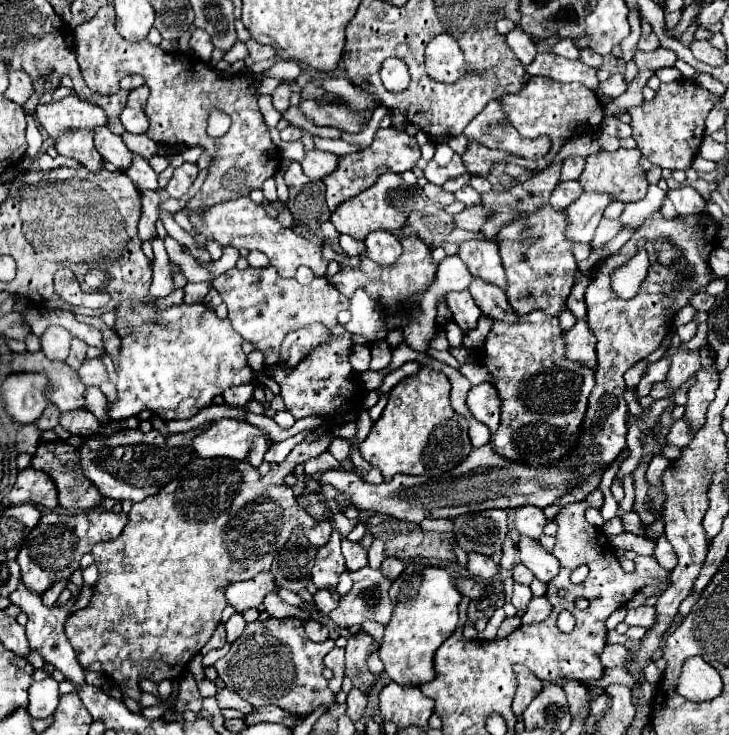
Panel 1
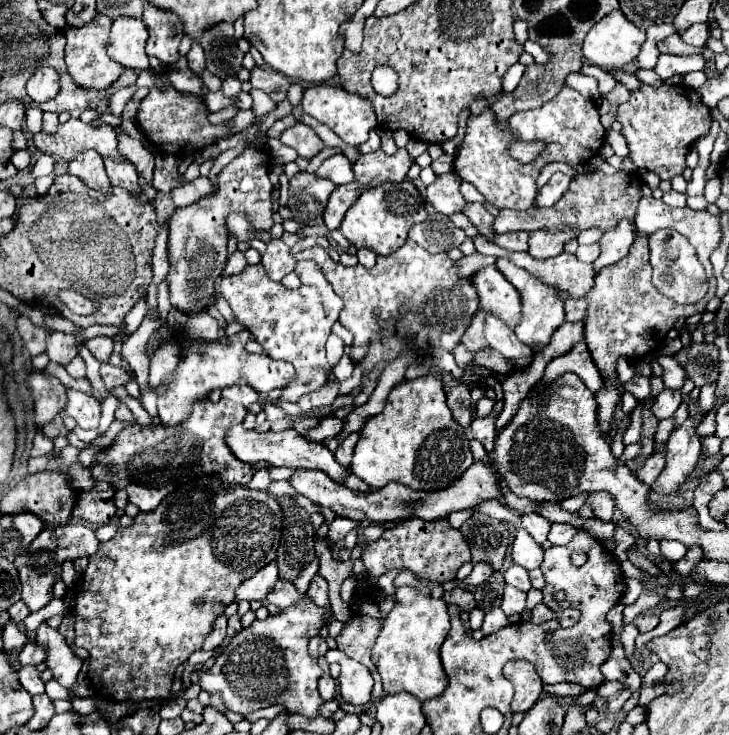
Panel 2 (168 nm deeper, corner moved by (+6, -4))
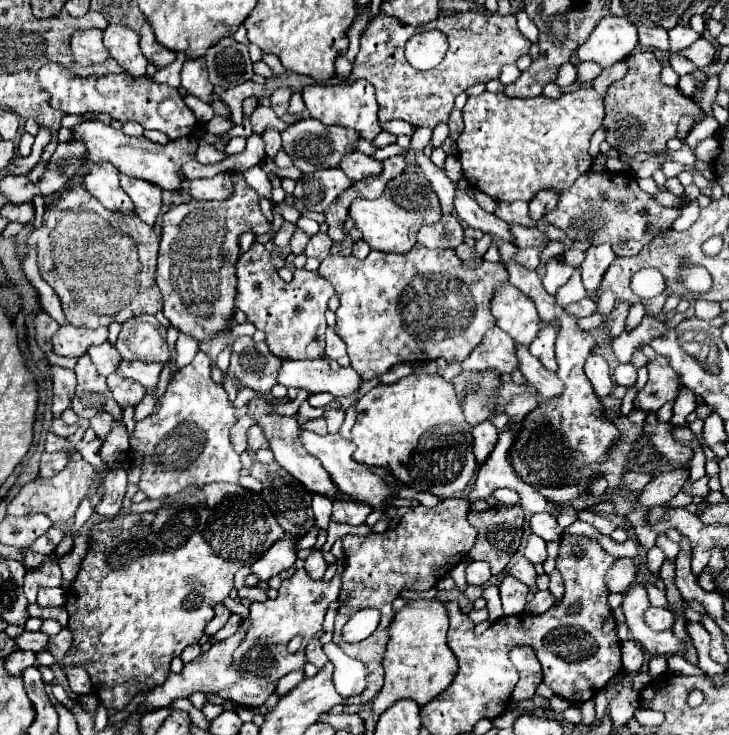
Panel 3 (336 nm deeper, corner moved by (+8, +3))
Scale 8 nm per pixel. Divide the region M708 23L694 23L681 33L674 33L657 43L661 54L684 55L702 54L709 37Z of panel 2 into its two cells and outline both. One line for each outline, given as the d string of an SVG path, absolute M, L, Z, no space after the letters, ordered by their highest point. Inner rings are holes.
M694 23L684 29L680 36L683 37L685 43L691 46L705 47L709 37L709 30L708 23Z
M680 33L671 34L668 38L663 39L657 43L658 51L661 54L684 55L702 54L704 47L691 46L684 42Z

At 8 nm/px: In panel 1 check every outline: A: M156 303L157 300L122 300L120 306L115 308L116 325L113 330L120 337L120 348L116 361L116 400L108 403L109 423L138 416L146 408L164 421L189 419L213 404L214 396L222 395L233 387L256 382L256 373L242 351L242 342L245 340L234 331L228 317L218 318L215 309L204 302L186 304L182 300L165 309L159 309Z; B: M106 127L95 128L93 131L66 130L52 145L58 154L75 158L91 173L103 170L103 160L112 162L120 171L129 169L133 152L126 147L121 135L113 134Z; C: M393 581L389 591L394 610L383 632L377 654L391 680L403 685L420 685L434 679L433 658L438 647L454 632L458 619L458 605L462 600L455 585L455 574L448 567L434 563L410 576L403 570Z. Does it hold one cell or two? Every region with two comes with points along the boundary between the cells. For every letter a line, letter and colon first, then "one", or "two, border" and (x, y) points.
A: one
B: two, border (93, 131), (93, 145), (103, 159)
C: one

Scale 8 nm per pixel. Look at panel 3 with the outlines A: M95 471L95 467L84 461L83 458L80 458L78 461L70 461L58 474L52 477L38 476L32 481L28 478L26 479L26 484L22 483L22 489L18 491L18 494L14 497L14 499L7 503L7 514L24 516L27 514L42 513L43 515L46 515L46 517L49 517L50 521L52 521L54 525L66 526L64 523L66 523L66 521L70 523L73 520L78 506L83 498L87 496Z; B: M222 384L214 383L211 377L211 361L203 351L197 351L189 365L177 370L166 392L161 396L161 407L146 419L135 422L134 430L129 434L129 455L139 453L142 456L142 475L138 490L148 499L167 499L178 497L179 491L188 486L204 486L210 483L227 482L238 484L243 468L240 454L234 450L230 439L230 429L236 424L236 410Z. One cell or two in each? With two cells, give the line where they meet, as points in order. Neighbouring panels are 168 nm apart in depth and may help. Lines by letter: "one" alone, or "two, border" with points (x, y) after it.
A: one
B: one

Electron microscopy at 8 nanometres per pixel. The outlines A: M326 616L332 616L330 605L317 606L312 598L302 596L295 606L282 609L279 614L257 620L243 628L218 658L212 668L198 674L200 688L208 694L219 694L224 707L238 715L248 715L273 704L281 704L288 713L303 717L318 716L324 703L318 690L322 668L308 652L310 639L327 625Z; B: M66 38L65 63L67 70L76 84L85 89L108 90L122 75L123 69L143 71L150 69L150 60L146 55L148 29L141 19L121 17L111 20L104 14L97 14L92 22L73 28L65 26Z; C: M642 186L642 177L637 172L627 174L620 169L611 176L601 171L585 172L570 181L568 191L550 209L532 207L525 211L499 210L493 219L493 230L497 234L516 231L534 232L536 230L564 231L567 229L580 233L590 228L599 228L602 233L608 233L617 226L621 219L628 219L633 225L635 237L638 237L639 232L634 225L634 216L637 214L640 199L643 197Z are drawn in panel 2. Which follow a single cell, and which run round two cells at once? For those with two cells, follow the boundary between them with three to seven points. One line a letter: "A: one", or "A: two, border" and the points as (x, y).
A: one
B: two, border (113, 21), (106, 40), (106, 53), (123, 68)
C: one

